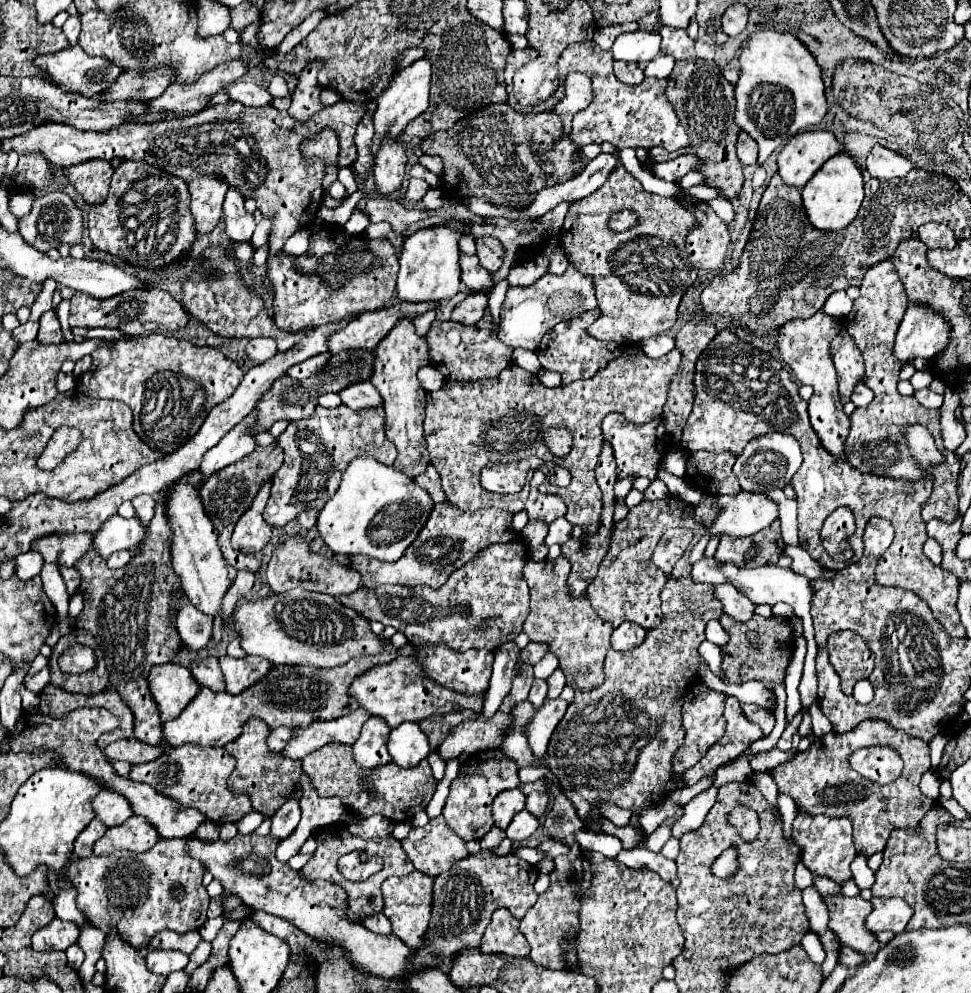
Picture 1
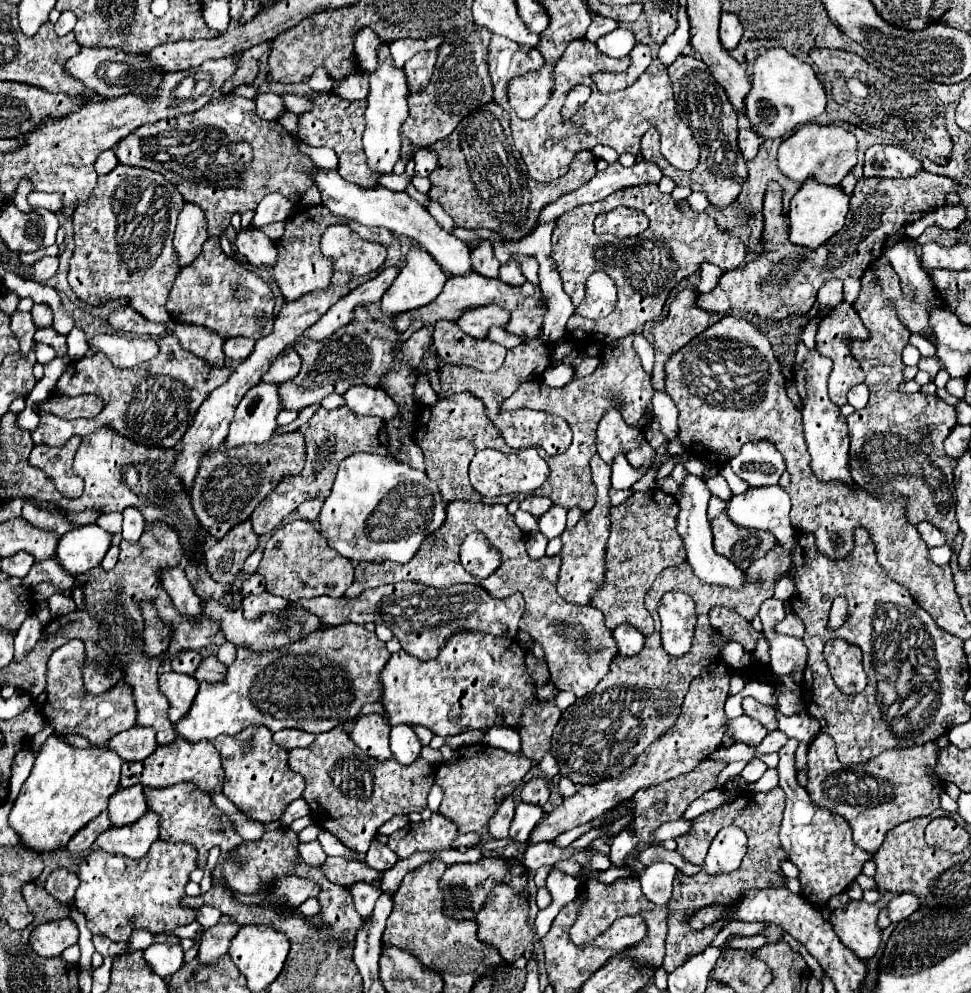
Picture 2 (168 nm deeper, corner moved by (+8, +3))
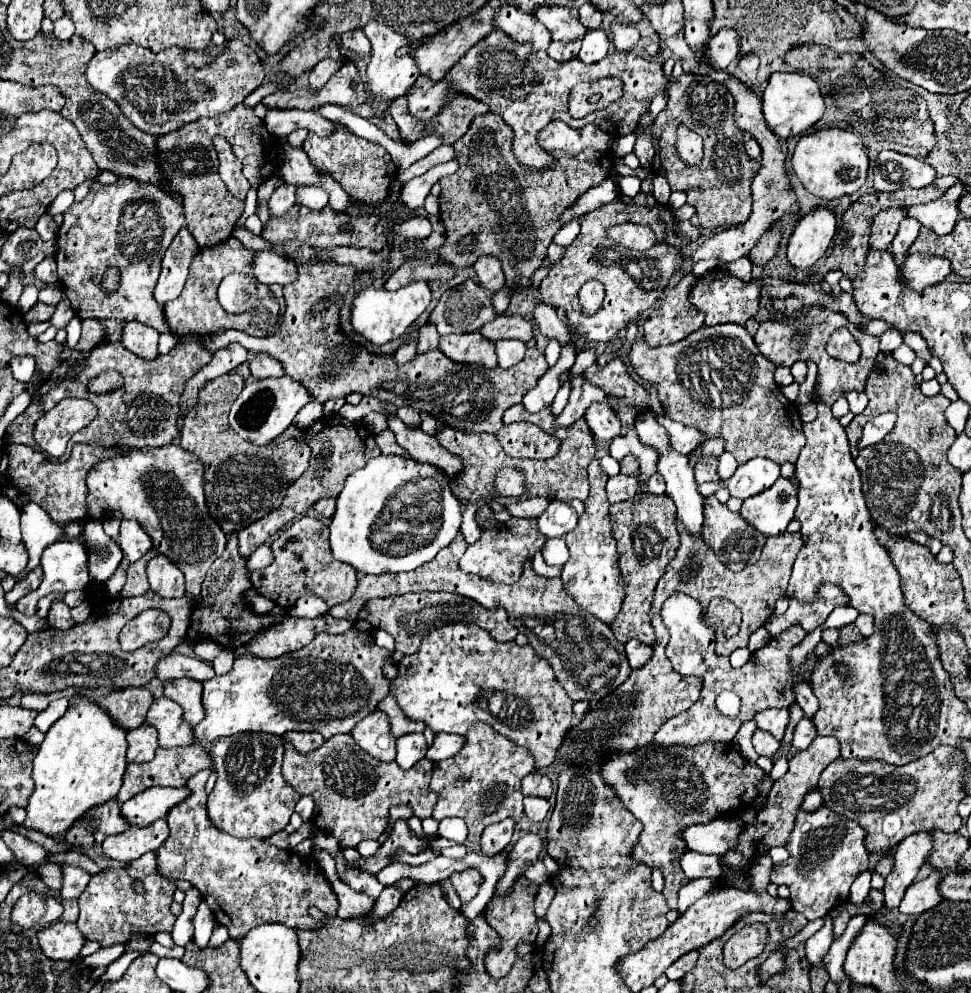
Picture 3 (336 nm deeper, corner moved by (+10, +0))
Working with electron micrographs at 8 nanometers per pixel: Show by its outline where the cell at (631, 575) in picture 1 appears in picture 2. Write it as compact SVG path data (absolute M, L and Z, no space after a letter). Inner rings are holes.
M652 488L648 492L634 492L626 502L612 506L612 530L606 550L606 584L592 598L592 606L602 610L606 628L610 632L620 624L634 626L644 636L650 636L650 632L654 632L652 616L644 608L646 592L662 570L686 562L684 544L676 532L676 514L676 498L664 494L658 488Z

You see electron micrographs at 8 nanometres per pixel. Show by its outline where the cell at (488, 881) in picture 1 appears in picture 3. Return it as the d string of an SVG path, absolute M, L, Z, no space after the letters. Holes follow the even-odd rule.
M466 869L462 873L452 873L450 881L456 887L460 901L470 903L476 897L480 885L482 885L482 875L476 869Z

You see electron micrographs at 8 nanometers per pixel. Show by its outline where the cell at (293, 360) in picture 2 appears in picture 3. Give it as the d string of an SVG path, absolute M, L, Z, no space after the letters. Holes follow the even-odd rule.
M260 353L250 361L250 371L254 379L268 379L268 377L282 377L284 375L284 367L278 359Z

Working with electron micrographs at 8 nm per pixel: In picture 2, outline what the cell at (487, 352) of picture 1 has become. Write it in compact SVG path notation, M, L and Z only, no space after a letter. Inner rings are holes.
M448 320L434 324L434 346L444 362L472 366L480 372L496 372L506 356L506 348L500 344L476 340Z

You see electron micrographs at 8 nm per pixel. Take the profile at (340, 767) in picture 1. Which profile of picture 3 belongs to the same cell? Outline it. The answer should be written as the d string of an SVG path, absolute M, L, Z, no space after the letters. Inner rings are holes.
M334 735L328 741L324 741L322 747L310 751L310 753L298 753L290 743L284 743L286 751L284 751L284 765L282 765L282 773L284 779L300 793L300 795L310 795L316 803L312 821L318 825L318 829L324 829L326 833L334 835L340 843L340 847L358 847L360 841L364 839L378 839L390 819L390 807L398 807L398 805L408 805L414 809L414 815L420 819L426 819L432 815L432 809L436 805L436 793L430 790L430 781L432 776L433 763L427 758L422 759L420 763L416 763L412 769L404 771L398 767L396 761L384 763L374 759L372 755L368 755L366 751L362 751L352 735Z

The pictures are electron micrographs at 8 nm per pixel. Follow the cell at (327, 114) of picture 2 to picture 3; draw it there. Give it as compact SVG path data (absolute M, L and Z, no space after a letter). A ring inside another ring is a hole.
M334 123L334 131L328 137L308 135L302 149L308 153L312 163L316 163L316 167L332 173L336 177L336 181L352 197L358 197L362 201L380 203L380 199L384 199L390 183L396 177L396 167L392 165L390 153L384 147L380 147L378 143L372 143L372 141L366 141L366 139L354 135L344 123Z

